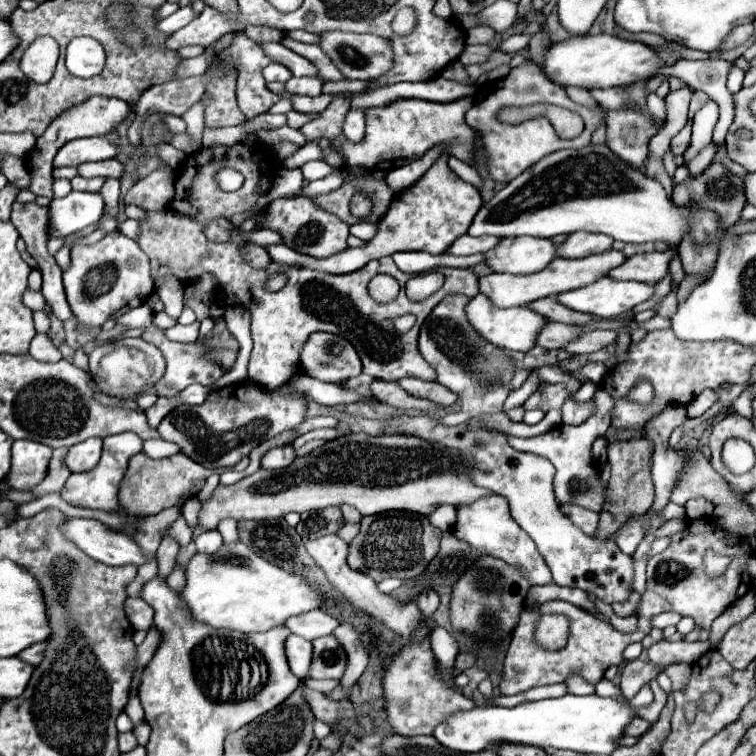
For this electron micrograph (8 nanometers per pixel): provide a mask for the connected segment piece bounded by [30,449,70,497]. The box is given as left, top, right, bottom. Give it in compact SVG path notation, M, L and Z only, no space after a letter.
M54 449L54 455L50 459L50 465L48 465L48 473L44 477L42 483L38 483L36 487L30 489L30 493L34 493L36 497L44 497L48 493L60 493L70 471L64 463L64 457L66 457L68 449Z

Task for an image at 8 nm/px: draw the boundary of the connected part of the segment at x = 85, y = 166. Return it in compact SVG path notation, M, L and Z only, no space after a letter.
M116 159L96 161L96 163L82 163L78 167L78 175L90 179L90 177L120 177L122 175L122 163Z

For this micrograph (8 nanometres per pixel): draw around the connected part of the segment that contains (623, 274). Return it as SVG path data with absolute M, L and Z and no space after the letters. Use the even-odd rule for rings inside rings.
M652 251L628 257L626 263L614 267L606 277L616 281L642 281L642 283L656 283L668 273L668 263L674 251Z

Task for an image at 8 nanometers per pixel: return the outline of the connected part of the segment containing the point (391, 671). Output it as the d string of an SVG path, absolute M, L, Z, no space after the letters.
M424 637L422 641L410 641L400 653L396 653L384 671L382 689L386 721L398 735L432 735L436 723L444 721L448 713L474 707L474 701L458 693L458 689L446 685L440 677L436 657L430 649L430 637Z

